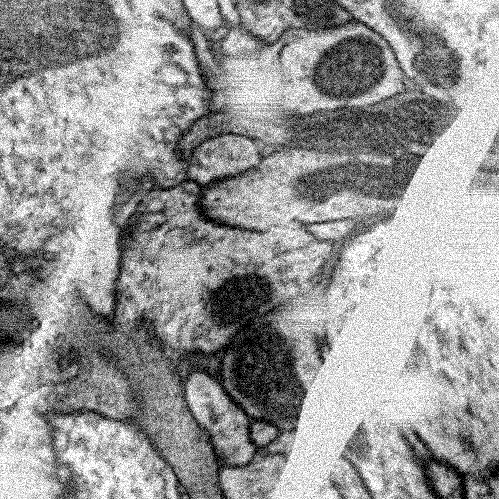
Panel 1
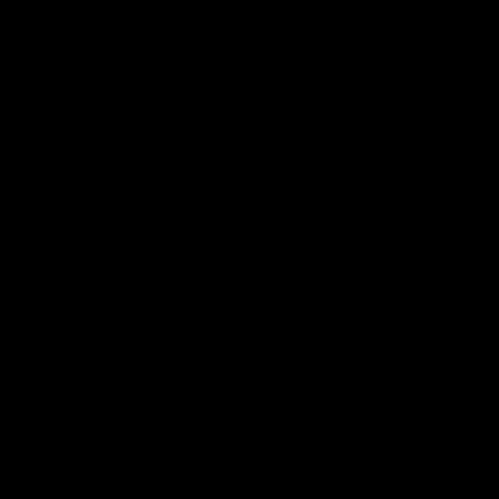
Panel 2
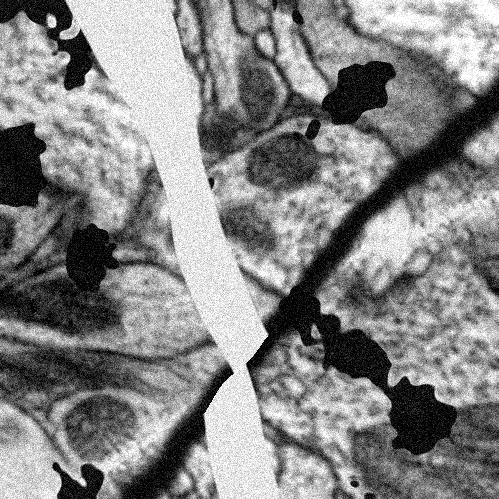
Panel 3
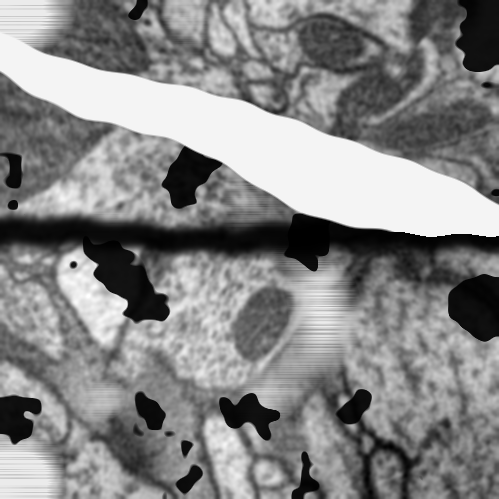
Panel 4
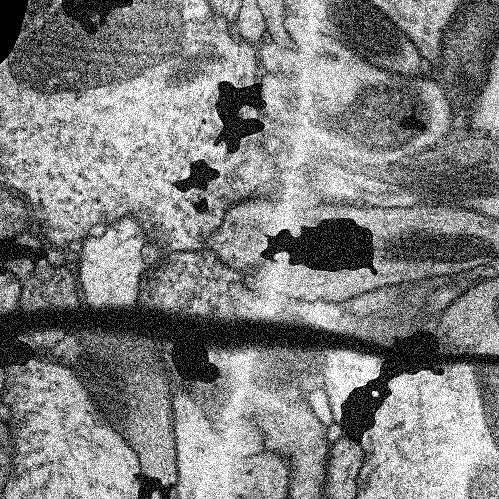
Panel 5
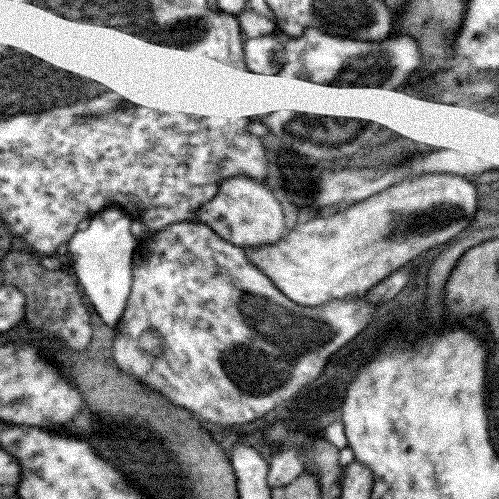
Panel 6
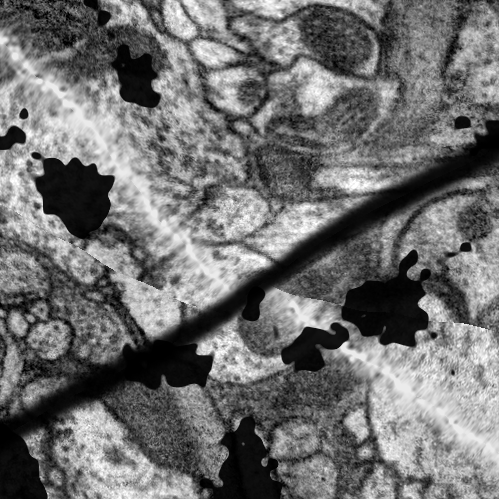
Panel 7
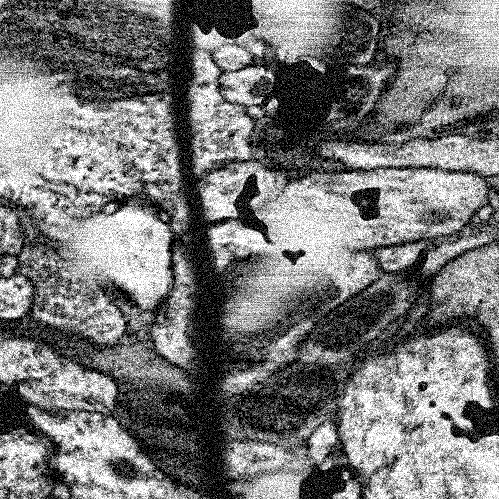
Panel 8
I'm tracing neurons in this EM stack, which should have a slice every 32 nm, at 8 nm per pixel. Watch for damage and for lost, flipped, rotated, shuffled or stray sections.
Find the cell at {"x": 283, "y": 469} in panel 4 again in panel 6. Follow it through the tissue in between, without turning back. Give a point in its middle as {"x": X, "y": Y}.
{"x": 286, "y": 465}

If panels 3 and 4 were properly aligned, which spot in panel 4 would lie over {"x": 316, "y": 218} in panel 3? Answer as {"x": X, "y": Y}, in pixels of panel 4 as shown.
{"x": 249, "y": 268}

